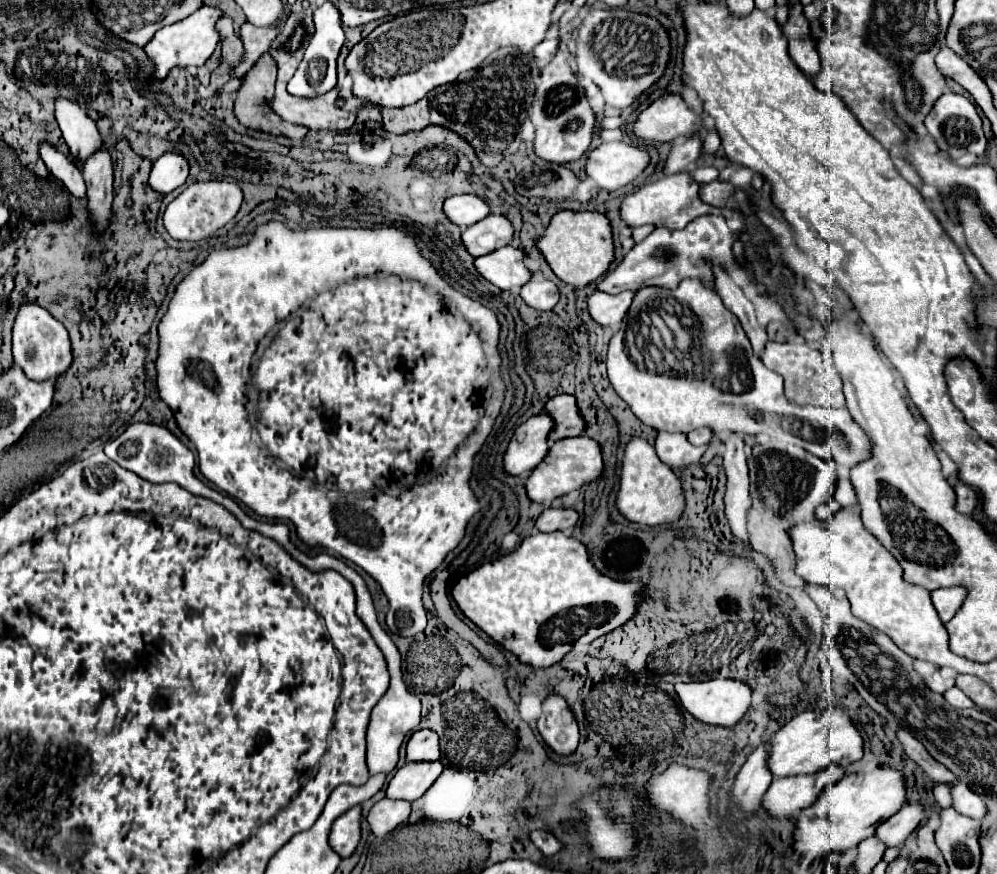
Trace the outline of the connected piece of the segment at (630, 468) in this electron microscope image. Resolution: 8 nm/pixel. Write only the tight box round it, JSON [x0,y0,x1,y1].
[616,437,684,527]

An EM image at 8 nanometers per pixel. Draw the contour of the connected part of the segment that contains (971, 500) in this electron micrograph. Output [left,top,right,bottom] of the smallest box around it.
[954,483,980,515]

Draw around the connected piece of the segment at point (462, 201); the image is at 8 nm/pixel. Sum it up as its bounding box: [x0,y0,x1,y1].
[444,193,492,227]

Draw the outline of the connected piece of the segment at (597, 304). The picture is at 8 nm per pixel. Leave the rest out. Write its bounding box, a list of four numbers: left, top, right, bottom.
[588,291,634,325]

